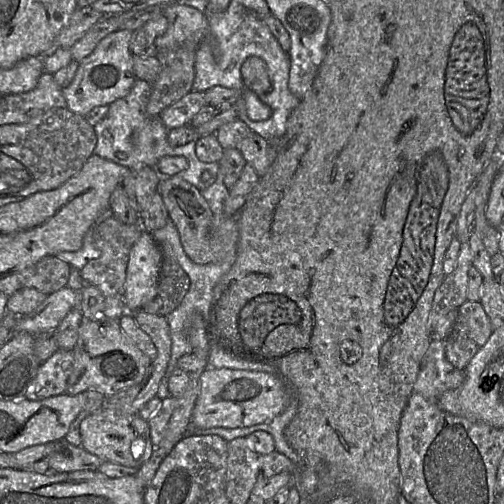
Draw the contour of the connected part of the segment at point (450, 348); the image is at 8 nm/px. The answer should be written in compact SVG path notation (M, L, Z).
M466 300L457 309L452 331L444 339L447 360L457 369L464 370L492 332L490 318L481 302Z

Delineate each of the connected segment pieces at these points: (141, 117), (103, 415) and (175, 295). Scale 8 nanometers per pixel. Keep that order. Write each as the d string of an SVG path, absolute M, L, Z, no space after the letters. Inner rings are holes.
M136 79L128 95L109 105L109 112L106 117L93 127L97 137L93 153L129 169L138 169L143 166L155 167L157 162L165 156L183 156L188 160L188 168L176 175L195 186L199 191L205 190L215 182L220 169L219 164L200 161L196 155L195 141L183 146L170 146L167 139L169 129L163 124L159 116L151 117L146 112L151 88L151 83ZM204 171L209 171L212 175L210 180L205 182L201 179Z
M106 405L95 414L86 417L80 424L81 447L99 457L103 462L114 462L139 469L147 462L154 450L148 421L138 414L122 414Z
M163 255L156 297L141 309L147 313L164 316L182 302L190 279L175 257Z

